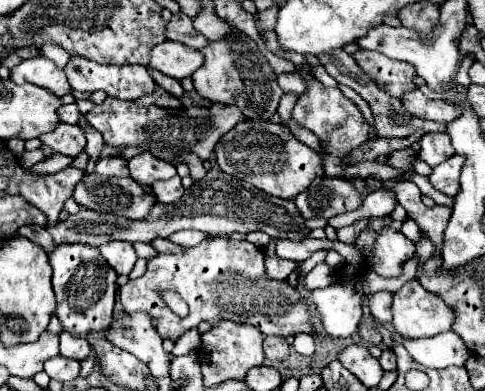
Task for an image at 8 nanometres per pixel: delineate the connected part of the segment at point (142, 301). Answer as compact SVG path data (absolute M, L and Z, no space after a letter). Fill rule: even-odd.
M205 239L195 247L183 247L181 253L159 253L157 257L149 259L147 271L143 277L125 283L119 287L119 299L127 313L147 313L151 317L151 323L161 339L177 341L185 331L197 327L201 321L207 321L215 325L219 319L233 319L233 321L245 321L255 325L265 335L295 335L299 331L311 333L309 323L309 307L301 299L299 291L289 287L285 281L273 281L267 279L265 267L263 267L265 255L261 249L257 249L249 241L229 241L229 239ZM159 291L175 291L183 297L183 301L189 305L189 315L183 319L169 311Z

